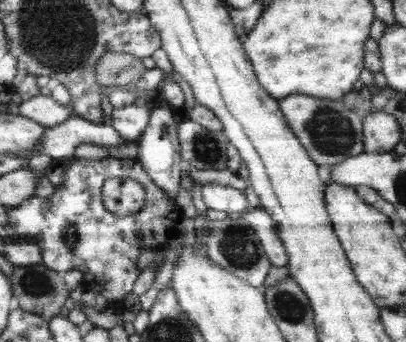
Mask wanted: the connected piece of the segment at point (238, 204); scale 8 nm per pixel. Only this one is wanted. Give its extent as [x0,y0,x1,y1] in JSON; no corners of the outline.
[201,183,249,215]

